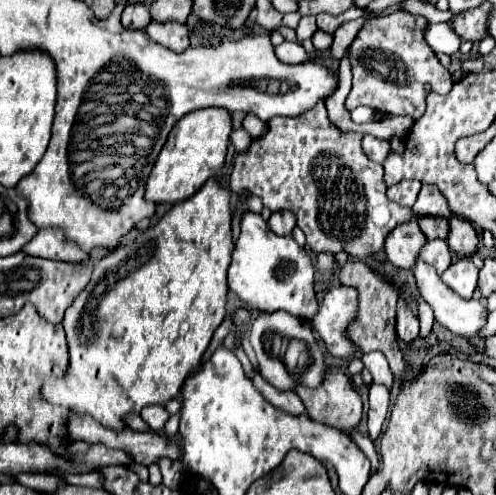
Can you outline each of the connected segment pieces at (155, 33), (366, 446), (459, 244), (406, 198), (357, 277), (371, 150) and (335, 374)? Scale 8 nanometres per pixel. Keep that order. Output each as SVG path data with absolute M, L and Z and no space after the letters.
M151 21L147 27L145 27L145 33L157 41L159 45L165 45L169 47L171 51L175 53L183 53L187 47L189 47L189 33L187 33L187 27L177 23L177 21L167 21L167 23L157 23L157 21Z
M353 431L351 433L347 432L347 434L370 460L372 472L374 473L378 471L380 468L380 457L373 445L374 443L367 436L362 435L358 431Z
M457 215L449 217L449 235L447 235L449 249L459 257L469 257L477 251L479 237L473 225Z
M399 181L387 189L387 197L403 207L411 207L417 199L419 189L421 189L421 183L417 181Z
M347 261L341 271L339 271L339 283L357 289L359 295L359 305L357 305L357 313L353 323L347 329L349 339L363 351L363 353L371 353L371 351L381 351L391 367L393 375L403 375L405 363L403 363L403 351L399 349L397 337L395 337L395 311L397 311L397 291L395 287L385 281L383 277L379 277L377 273L373 273L365 263L361 261Z
M365 135L363 137L363 151L367 153L367 157L375 163L383 163L385 157L389 155L391 147L389 147L389 141L383 141L383 139L377 139L373 135Z
M327 369L323 373L323 381L317 389L309 389L305 385L297 385L295 393L301 397L301 401L307 407L307 415L323 425L329 427L337 427L341 431L353 431L357 427L357 423L361 421L361 397L359 393L353 389L349 377L341 371L341 369Z

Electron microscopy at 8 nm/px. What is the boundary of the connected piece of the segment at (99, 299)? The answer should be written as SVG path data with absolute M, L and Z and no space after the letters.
M211 177L193 197L189 197L183 203L173 205L159 219L157 225L139 233L139 237L131 245L121 245L113 253L99 259L95 269L93 269L93 277L91 277L89 285L77 295L75 303L69 305L65 319L63 319L63 327L65 327L67 341L69 341L69 355L71 355L69 373L63 379L47 379L41 387L41 395L45 395L47 401L51 401L51 403L59 403L59 405L69 407L77 415L91 415L103 427L109 427L109 429L125 429L123 417L131 411L139 413L145 405L165 405L169 399L175 399L183 381L187 379L187 373L199 365L203 353L209 347L209 341L211 341L215 329L221 325L221 321L227 315L227 291L229 291L227 267L231 263L231 253L235 247L233 235L231 235L231 217L233 217L231 215L231 193L229 193L229 189L221 187L221 183L215 177Z

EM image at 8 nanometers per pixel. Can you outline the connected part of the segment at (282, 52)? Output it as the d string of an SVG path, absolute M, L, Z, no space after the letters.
M283 41L277 49L275 49L279 61L285 61L285 63L303 63L303 61L309 61L309 59L315 59L315 53L309 53L303 49L303 45L299 43L289 43L289 41Z

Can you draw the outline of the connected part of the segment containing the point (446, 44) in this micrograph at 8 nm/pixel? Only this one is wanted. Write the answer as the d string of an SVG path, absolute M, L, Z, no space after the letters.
M451 21L449 23L428 24L423 33L425 33L425 41L429 43L429 47L433 51L447 53L447 55L453 55L459 51L461 39L453 33Z

